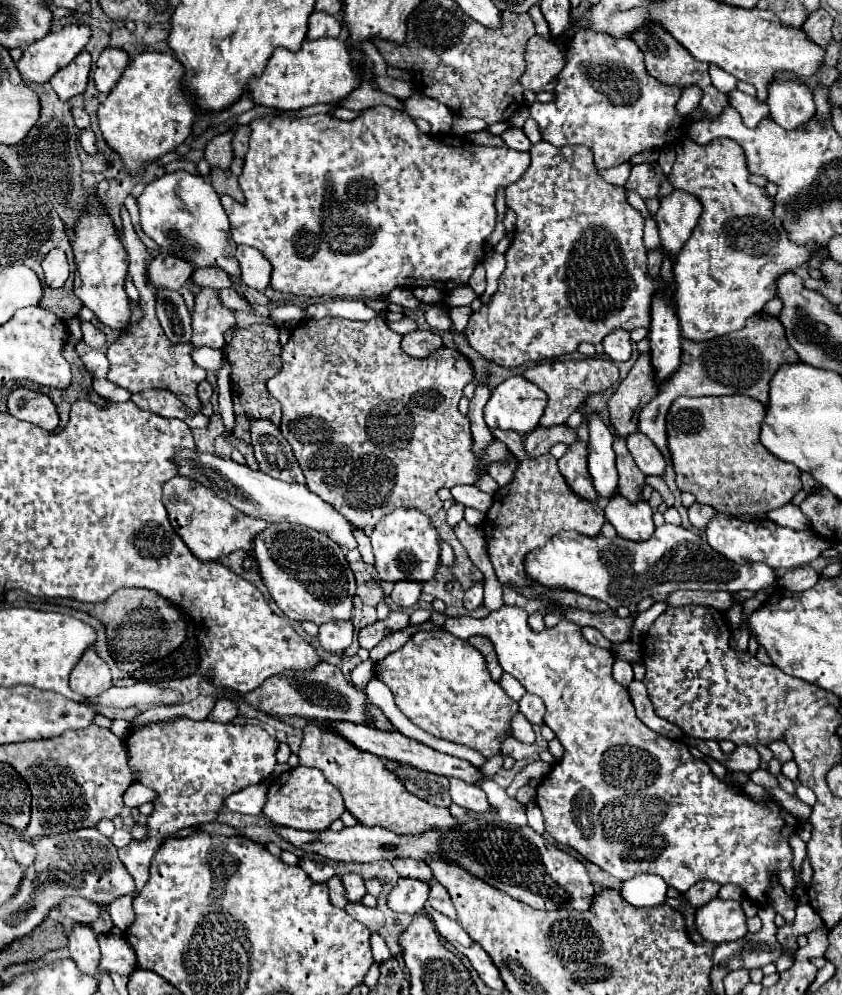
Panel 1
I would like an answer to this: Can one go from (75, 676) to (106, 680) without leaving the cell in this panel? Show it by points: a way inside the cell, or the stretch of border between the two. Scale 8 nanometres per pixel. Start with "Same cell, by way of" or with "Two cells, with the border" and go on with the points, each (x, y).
Same cell, by way of (91, 675)

